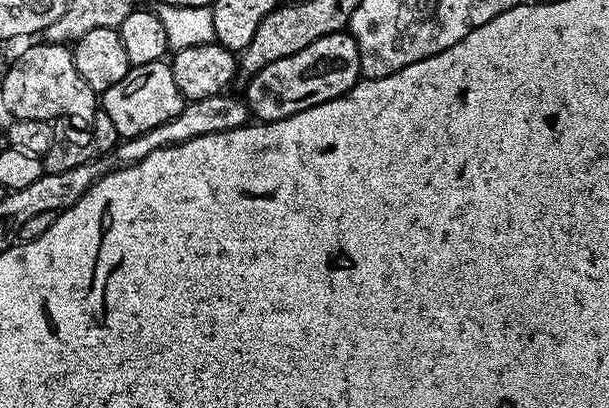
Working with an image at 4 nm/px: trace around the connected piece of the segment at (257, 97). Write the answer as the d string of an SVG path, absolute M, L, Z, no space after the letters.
M343 31L324 35L324 39L316 39L316 43L308 43L304 51L296 51L296 55L288 55L288 59L268 63L264 71L245 82L244 100L247 110L253 116L255 113L259 122L279 121L288 115L296 115L296 111L304 111L344 95L361 77L356 39L350 32Z

